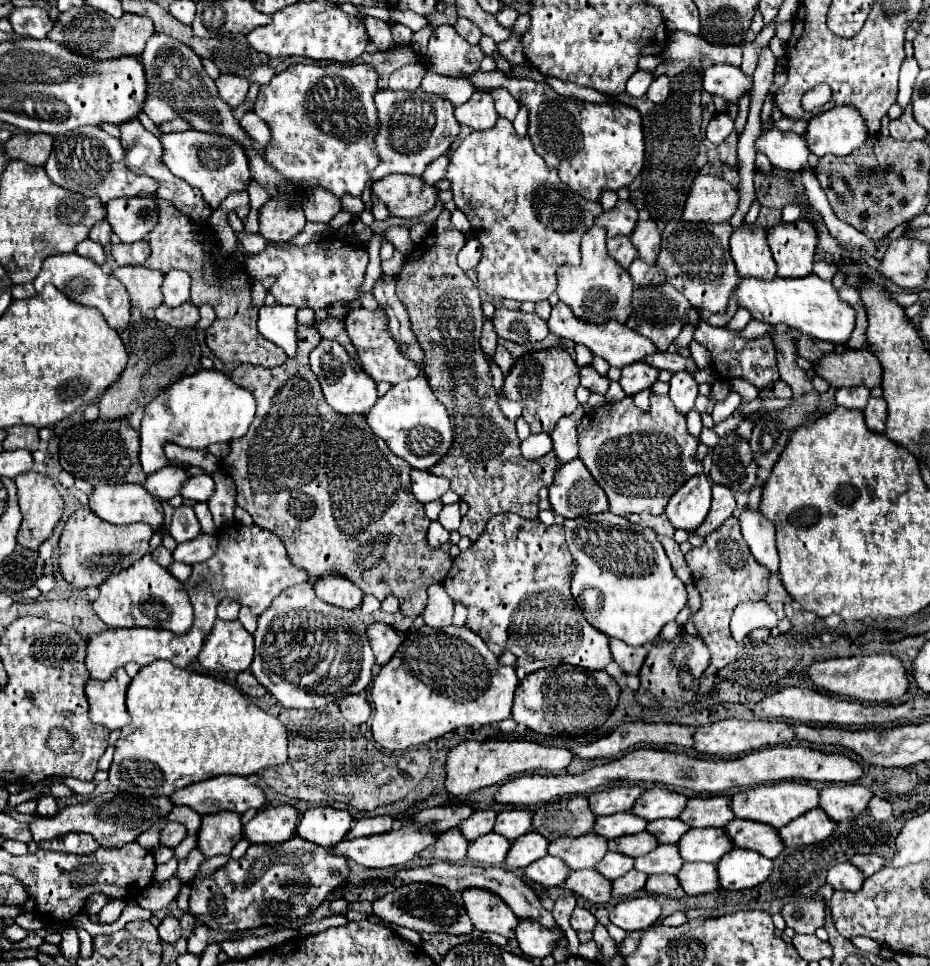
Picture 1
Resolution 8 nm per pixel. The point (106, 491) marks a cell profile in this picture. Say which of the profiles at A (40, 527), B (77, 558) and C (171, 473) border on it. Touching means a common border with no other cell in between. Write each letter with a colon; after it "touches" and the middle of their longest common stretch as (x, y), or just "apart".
A: apart
B: touches (120, 524)
C: touches (150, 493)

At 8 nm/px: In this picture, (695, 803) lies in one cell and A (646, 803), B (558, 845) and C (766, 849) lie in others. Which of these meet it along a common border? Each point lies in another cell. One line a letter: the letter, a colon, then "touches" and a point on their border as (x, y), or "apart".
A: touches (684, 808)
B: apart
C: touches (730, 822)

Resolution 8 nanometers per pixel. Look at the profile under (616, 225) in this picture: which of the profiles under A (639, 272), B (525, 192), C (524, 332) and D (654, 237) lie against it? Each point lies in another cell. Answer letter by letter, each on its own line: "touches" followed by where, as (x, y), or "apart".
A: apart
B: touches (596, 216)
C: apart
D: touches (634, 227)

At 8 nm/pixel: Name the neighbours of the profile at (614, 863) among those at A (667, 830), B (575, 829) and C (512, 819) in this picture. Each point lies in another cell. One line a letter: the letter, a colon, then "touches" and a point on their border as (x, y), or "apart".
A: apart
B: apart
C: apart

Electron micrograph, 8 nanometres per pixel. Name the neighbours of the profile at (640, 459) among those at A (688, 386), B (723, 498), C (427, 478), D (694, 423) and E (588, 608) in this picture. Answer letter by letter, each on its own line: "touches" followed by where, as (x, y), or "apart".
A: touches (675, 405)
B: apart
C: apart
D: touches (688, 428)
E: touches (617, 513)

